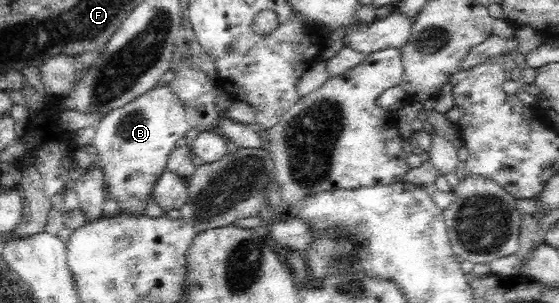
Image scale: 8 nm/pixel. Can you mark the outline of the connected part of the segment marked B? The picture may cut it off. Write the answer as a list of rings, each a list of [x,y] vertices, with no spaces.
[[[171,82],[163,84],[163,86],[157,84],[122,107],[110,110],[95,126],[97,132],[90,146],[97,149],[95,163],[103,170],[107,193],[118,201],[119,209],[124,214],[141,216],[147,208],[149,196],[151,196],[157,180],[167,170],[167,162],[176,148],[176,142],[180,138],[186,137],[190,129],[183,103],[175,95]]]

